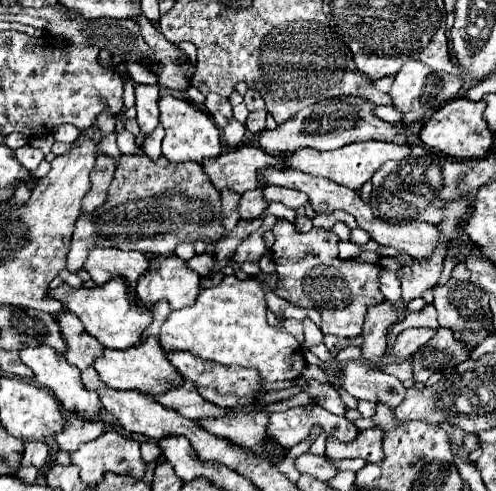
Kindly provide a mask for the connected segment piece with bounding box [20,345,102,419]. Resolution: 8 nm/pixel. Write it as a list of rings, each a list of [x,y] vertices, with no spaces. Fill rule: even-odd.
[[[38,345],[38,347],[30,347],[30,349],[20,349],[20,359],[26,367],[30,367],[34,371],[34,379],[38,381],[38,385],[52,389],[54,397],[62,403],[64,409],[68,411],[78,411],[84,413],[86,419],[96,417],[96,413],[102,409],[98,395],[94,391],[88,391],[82,381],[80,381],[80,373],[76,367],[72,367],[66,357],[62,353],[58,353],[56,349],[50,349],[48,345]]]

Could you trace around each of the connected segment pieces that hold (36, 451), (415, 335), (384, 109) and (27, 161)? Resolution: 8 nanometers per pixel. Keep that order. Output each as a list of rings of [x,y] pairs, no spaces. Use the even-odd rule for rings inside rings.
[[[26,441],[24,443],[24,455],[22,455],[22,465],[34,465],[42,467],[48,457],[48,445],[42,441]]]
[[[422,327],[422,329],[406,329],[398,335],[396,343],[394,343],[394,349],[392,349],[392,355],[396,357],[410,357],[414,351],[418,351],[426,341],[430,341],[434,337],[436,329],[428,329],[428,327]]]
[[[382,105],[382,107],[376,107],[376,115],[384,121],[390,121],[390,123],[402,123],[404,119],[404,113],[398,111],[394,105]]]
[[[24,145],[24,147],[16,149],[14,155],[20,161],[20,165],[24,165],[28,171],[34,171],[40,165],[40,161],[44,159],[44,153],[32,145]]]

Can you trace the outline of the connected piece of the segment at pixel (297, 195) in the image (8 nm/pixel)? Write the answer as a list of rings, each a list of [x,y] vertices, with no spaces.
[[[264,187],[264,197],[268,203],[272,201],[280,201],[290,209],[298,209],[304,207],[304,203],[308,201],[306,193],[296,191],[296,189],[286,189],[286,187]]]

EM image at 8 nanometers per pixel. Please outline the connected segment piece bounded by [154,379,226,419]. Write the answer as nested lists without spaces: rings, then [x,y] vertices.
[[[182,381],[182,385],[176,385],[174,389],[168,389],[166,393],[158,393],[154,395],[154,401],[158,401],[164,407],[174,409],[176,413],[180,413],[186,419],[196,419],[196,417],[220,417],[222,413],[226,413],[226,409],[216,407],[208,401],[204,401],[198,391],[194,389],[194,385],[190,381]]]

